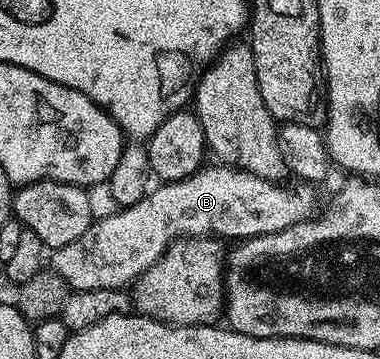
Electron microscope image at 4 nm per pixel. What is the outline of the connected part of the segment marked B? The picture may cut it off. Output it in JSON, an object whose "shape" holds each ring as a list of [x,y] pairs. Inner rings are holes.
{"shape":[[[222,163],[204,164],[202,169],[198,169],[193,175],[189,175],[180,181],[169,181],[166,183],[156,184],[156,189],[144,192],[143,198],[137,203],[120,208],[118,213],[109,215],[100,221],[92,220],[89,231],[85,231],[85,235],[80,235],[77,239],[73,239],[73,243],[65,243],[65,247],[54,250],[49,257],[50,268],[54,269],[57,275],[61,275],[61,279],[65,279],[67,286],[73,291],[101,291],[102,289],[127,289],[134,281],[138,279],[145,271],[149,271],[149,267],[153,267],[153,263],[157,263],[157,259],[161,259],[161,255],[169,248],[174,241],[181,237],[213,237],[216,239],[228,239],[227,237],[252,237],[258,239],[268,235],[278,235],[284,233],[289,227],[293,227],[302,221],[312,220],[316,216],[315,210],[315,193],[310,184],[296,184],[296,189],[290,189],[287,183],[278,181],[270,181],[269,179],[261,179],[257,175],[253,175],[249,171],[240,169],[233,165],[224,165]]]}

